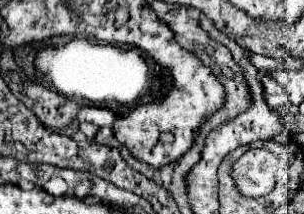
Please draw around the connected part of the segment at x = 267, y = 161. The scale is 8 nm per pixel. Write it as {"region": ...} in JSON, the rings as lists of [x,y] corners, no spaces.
{"region":[[[249,149],[237,161],[237,165],[233,165],[233,179],[237,181],[237,189],[251,197],[267,195],[275,187],[277,165],[279,157],[269,149]]]}

